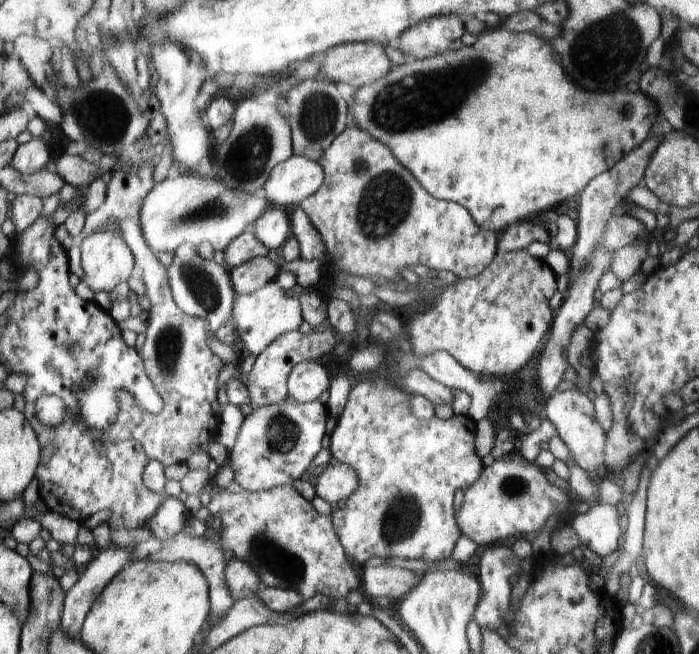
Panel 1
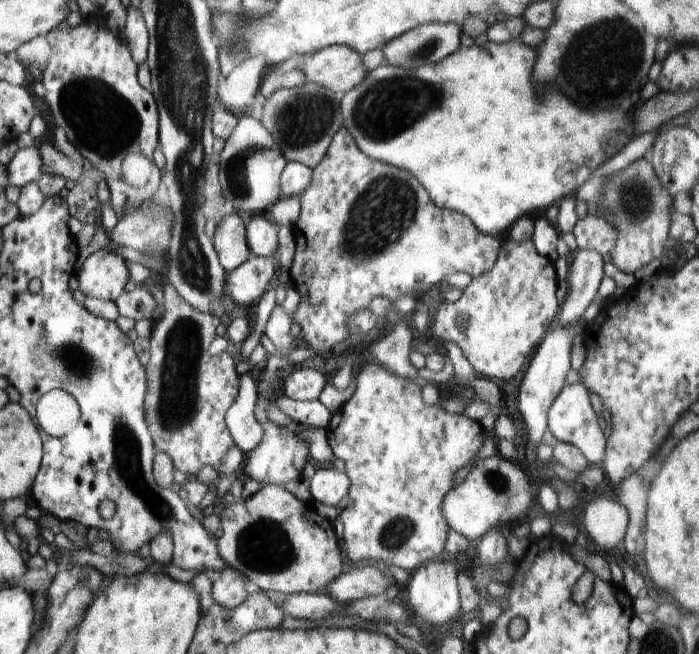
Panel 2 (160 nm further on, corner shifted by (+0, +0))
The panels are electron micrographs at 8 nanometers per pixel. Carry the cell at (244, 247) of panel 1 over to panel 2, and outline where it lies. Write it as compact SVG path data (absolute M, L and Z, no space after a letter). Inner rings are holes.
M224 214L211 239L227 274L251 255L245 238L245 224L237 214Z

